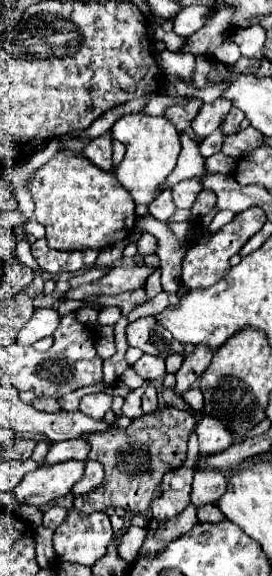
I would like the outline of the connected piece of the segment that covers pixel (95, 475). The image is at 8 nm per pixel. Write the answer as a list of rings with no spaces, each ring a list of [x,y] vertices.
[[[88,461],[86,463],[86,473],[84,477],[72,487],[72,493],[74,495],[84,495],[84,493],[90,493],[94,487],[98,487],[102,483],[102,477],[104,477],[104,469],[98,461]]]

